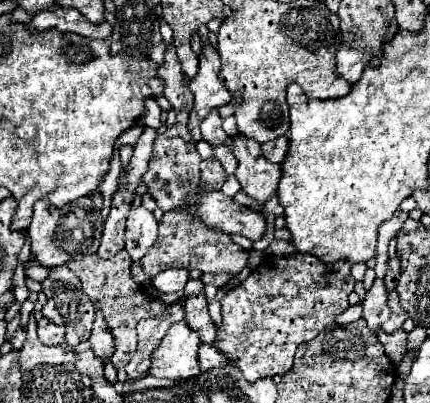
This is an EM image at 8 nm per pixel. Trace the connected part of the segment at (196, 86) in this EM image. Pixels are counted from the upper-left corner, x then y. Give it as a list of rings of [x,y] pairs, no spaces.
[[[205,38],[203,50],[199,54],[199,74],[189,84],[189,90],[193,92],[195,98],[191,116],[207,116],[213,108],[229,104],[231,92],[221,84],[219,70],[221,70],[219,54]]]

